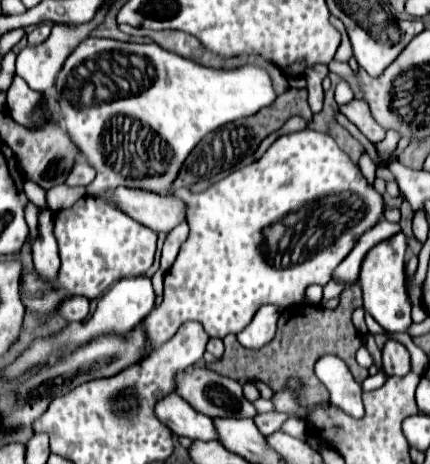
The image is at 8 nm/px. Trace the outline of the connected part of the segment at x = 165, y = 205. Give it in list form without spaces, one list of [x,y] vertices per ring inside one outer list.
[[[116,187],[114,191],[102,193],[102,197],[112,199],[120,209],[154,231],[168,233],[186,219],[186,203],[172,193],[160,195],[146,189]]]

